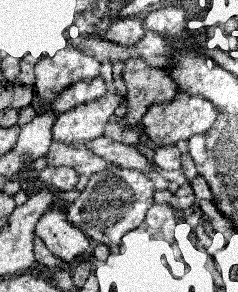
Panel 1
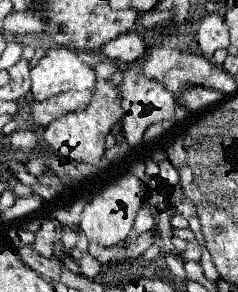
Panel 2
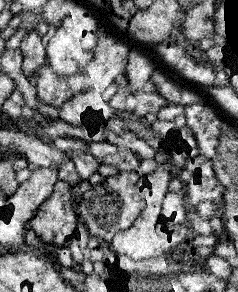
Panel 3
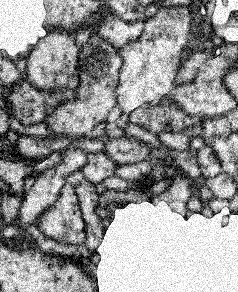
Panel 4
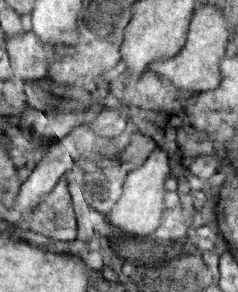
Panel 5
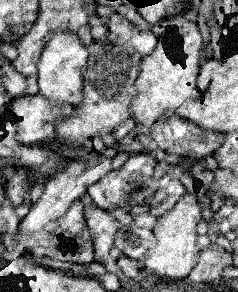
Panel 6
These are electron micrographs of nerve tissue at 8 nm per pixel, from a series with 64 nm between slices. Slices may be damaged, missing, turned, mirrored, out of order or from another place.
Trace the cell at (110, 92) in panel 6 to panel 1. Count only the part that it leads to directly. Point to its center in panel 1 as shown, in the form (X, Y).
(85, 123)

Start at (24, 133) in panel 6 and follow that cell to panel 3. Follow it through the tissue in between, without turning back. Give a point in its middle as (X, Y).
(51, 90)

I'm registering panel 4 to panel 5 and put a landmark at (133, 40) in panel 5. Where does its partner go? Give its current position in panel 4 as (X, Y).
(129, 80)

